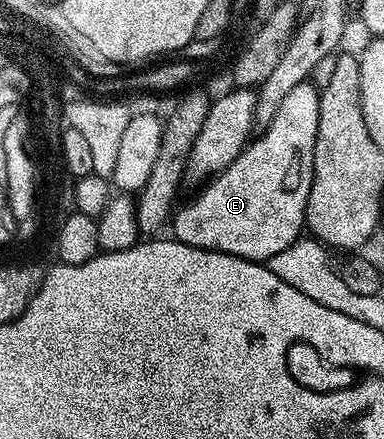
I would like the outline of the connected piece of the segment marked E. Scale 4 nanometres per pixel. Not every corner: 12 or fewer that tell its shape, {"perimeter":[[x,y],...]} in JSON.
{"perimeter":[[291,89],[175,241],[261,264],[306,226],[320,90]]}

